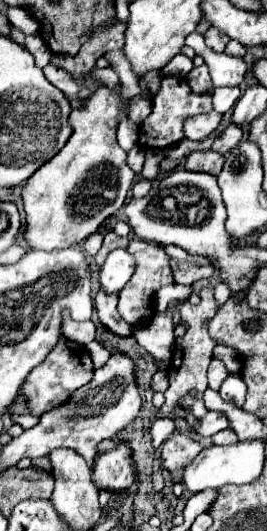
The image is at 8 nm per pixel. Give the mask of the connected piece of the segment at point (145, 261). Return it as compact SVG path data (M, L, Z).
M131 240L129 244L129 252L135 256L135 272L131 276L131 280L125 284L125 288L119 292L119 304L117 304L117 312L121 314L121 318L131 324L131 326L139 326L151 320L153 316L153 294L165 286L165 284L173 284L173 274L171 274L171 258L165 254L163 246L157 246L155 242L145 242L145 240Z

